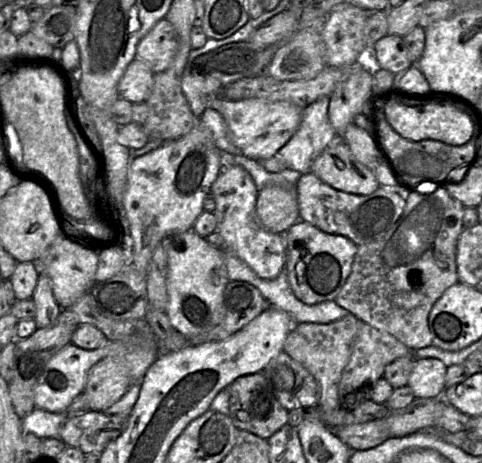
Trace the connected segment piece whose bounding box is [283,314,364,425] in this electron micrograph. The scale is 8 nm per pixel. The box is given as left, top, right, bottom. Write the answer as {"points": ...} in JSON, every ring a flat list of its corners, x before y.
{"points":[[353,314,329,324,302,323,287,336,283,352,306,368,317,381,320,398,317,406,321,411,321,419,327,425,327,416,339,408,339,384,346,368,360,327,364,324]]}

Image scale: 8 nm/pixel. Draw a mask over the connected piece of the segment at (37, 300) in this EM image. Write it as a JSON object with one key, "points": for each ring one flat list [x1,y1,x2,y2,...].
{"points":[[44,273,39,276,32,300,36,306,37,328,46,328,54,324,62,308,56,301,50,279]]}

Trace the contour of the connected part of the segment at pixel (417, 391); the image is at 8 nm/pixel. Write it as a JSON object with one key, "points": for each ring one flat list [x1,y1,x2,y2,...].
{"points":[[435,358,417,359,408,381,416,398,441,398,446,388,447,366]]}

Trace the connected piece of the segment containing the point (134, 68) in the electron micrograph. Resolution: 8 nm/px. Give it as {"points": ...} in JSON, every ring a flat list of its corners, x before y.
{"points":[[135,58,126,68,118,83,119,97,130,103,143,103,149,98,154,72,142,60]]}

